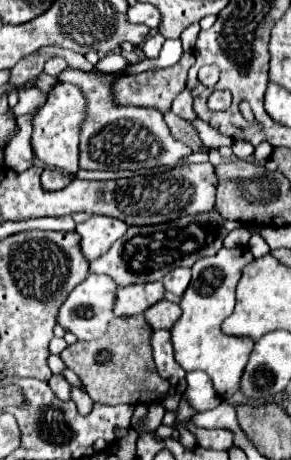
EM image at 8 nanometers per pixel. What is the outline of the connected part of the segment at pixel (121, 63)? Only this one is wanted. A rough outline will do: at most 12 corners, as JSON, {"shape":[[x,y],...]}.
{"shape":[[119,52],[101,58],[95,68],[103,72],[121,72],[131,60]]}

